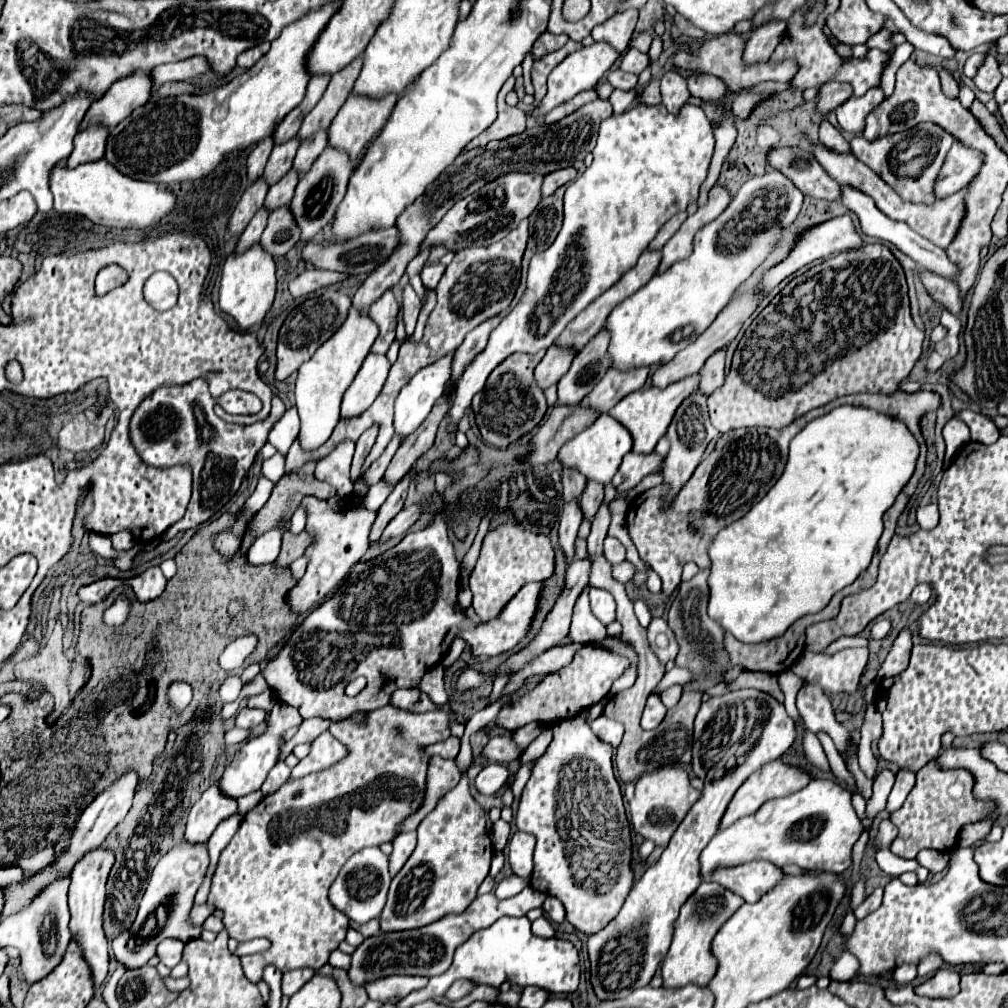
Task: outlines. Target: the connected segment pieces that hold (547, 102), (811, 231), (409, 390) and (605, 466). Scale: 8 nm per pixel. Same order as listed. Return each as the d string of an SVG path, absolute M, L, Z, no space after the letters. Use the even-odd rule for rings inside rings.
M594 43L592 47L582 47L576 53L570 53L558 67L552 69L550 77L548 77L548 93L546 97L532 109L532 117L534 119L544 119L546 111L552 111L552 107L558 107L560 103L568 101L570 97L578 95L580 91L586 89L594 89L596 83L602 79L602 75L614 65L614 61L618 59L618 53L608 45L608 43Z
M850 215L832 217L832 219L824 221L824 223L818 223L818 225L814 225L814 227L808 227L808 229L804 229L804 231L796 237L794 247L790 249L788 257L786 257L784 261L780 261L778 265L774 265L772 269L768 269L768 271L762 275L762 279L760 279L760 283L758 283L758 291L770 291L770 289L774 289L782 279L786 279L786 277L792 275L794 271L798 271L800 267L804 267L804 265L808 265L808 263L812 263L812 261L816 261L816 259L822 259L822 257L828 257L828 255L834 255L834 253L840 253L840 251L846 251L846 249L854 249L854 247L860 247L860 245L862 245L862 239L860 239L860 235L856 233Z
M448 353L440 361L420 369L410 379L410 383L402 387L394 407L394 429L400 441L418 429L418 423L426 419L430 407L434 407L434 403L442 397L442 391L446 389L446 381L450 377L452 355L454 353Z
M600 415L588 429L584 429L582 433L578 433L572 441L568 441L560 453L558 453L558 461L562 467L566 469L576 469L582 475L586 475L592 481L604 483L606 494L611 496L604 496L606 502L611 502L617 496L616 488L612 485L612 475L618 471L622 457L632 449L632 437L628 433L628 429L618 423L616 419L612 419L610 415Z

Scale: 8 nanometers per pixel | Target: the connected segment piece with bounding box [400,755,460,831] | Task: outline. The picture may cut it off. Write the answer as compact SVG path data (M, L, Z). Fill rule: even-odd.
M430 757L428 763L428 775L426 775L426 793L424 801L418 807L418 811L410 813L402 823L400 831L414 831L418 823L436 807L438 799L446 795L450 789L454 789L460 781L460 771L452 759L442 759L442 757Z

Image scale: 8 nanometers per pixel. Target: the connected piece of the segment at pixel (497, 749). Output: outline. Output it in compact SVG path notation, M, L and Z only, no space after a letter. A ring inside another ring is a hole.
M504 733L504 735L498 735L498 737L492 737L488 741L488 745L482 749L482 757L490 763L510 763L514 759L520 757L520 749L510 741L510 735Z

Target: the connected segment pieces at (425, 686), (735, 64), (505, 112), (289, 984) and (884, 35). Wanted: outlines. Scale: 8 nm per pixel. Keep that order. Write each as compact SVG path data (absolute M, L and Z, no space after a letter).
M436 665L424 673L424 677L420 681L420 691L428 693L430 699L438 705L448 701L448 695L444 689L444 667L442 665Z
M724 33L720 37L714 37L714 39L706 41L696 55L680 51L674 57L674 65L682 67L682 69L694 69L696 73L712 73L712 75L724 79L728 83L730 91L740 91L740 89L746 89L746 87L750 87L754 83L770 81L770 79L778 81L778 83L788 83L794 77L796 69L798 69L794 61L782 61L780 65L770 65L770 63L744 65L742 63L742 49L744 49L744 39L740 35L736 35L736 33Z
M510 77L504 87L500 89L498 93L498 119L482 133L478 135L478 139L474 139L474 143L468 143L466 149L472 149L472 147L480 147L480 145L486 145L488 141L492 139L506 139L514 133L522 133L526 129L526 113L520 111L518 107L508 107L504 97L506 93L514 87L514 77Z
M302 967L302 969L294 969L282 975L282 994L294 995L306 981L310 981L314 977L314 969L312 967Z
M883 28L876 34L872 35L868 41L866 41L866 45L868 47L876 47L883 52L890 51L890 33L892 31L888 31L888 29Z

